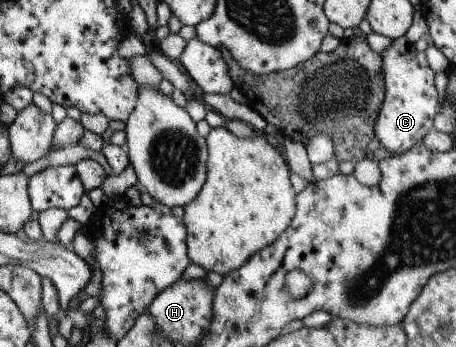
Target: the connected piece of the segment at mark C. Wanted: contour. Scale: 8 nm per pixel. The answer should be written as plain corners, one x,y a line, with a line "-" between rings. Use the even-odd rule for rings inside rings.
402,36
394,38
391,44
386,46
384,51
381,51
381,70
385,90
377,118
373,123
373,135
383,147
380,153
385,155
388,153
392,155
403,154
416,143
421,143
423,137
432,128
432,119
434,119
434,115
439,109
438,101
436,100
436,89
432,84
432,78
435,73
427,64
425,52
417,51
414,48
414,44

